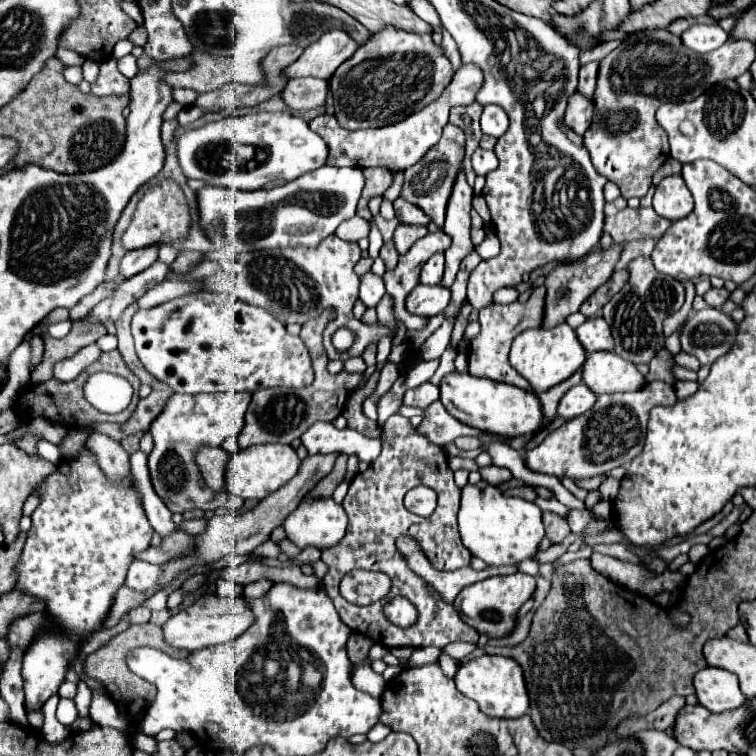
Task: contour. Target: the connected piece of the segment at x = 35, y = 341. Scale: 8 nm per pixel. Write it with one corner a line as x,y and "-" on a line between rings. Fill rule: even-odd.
32,336
30,338
30,348
32,348
32,360
30,360
30,370
34,370
40,362
42,362
42,354
44,354
44,342
40,336

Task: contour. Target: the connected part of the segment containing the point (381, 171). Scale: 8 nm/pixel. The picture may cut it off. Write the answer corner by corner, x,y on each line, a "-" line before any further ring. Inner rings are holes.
368,168
364,170
364,174
366,174
366,186
364,186
360,202
364,200
368,204
370,198
382,196
386,192
386,188
392,184
392,174
386,168

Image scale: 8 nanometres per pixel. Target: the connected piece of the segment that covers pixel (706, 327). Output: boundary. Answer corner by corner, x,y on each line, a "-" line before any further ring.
716,308
692,312
680,334
682,350
696,356
700,364
712,364
734,346
738,324

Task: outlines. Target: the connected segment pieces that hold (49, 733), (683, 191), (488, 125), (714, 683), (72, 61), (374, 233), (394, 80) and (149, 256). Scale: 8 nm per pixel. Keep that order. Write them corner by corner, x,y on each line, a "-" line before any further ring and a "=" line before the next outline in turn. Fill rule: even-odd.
56,694
54,698
50,698
46,702
46,706
42,708
44,712
44,726
42,726
42,736
48,744
62,744
68,736
70,736
70,728
60,726
60,722
56,722
56,704
58,704
60,696
=
680,174
676,176
666,176
654,192
654,210
658,214
662,214
664,218
680,220
684,216
688,216
694,208
692,202
692,194
686,188
686,182
=
488,104
488,106
484,106
480,124
482,124
482,132
484,134
500,138
508,130
508,116
500,106
=
706,666
694,676
698,704
710,712
726,712
742,706
746,696
740,692
738,678
722,668
=
58,48
55,57
62,61
65,66
82,66
86,60
86,58
80,56
78,53
64,48
=
372,220
372,226
370,226
370,258
378,258
378,252
380,252
380,248
382,248
382,234
380,234
380,230
378,230
378,226
376,226
376,222
=
384,26
372,34
358,50
338,66
330,80
336,120
346,130
380,128
422,110
444,86
452,82
454,70
442,48
430,34
412,34
394,26
=
148,246
146,250
126,252
124,258
120,260
120,276
132,278
134,274
146,270
156,258
158,258
158,246

